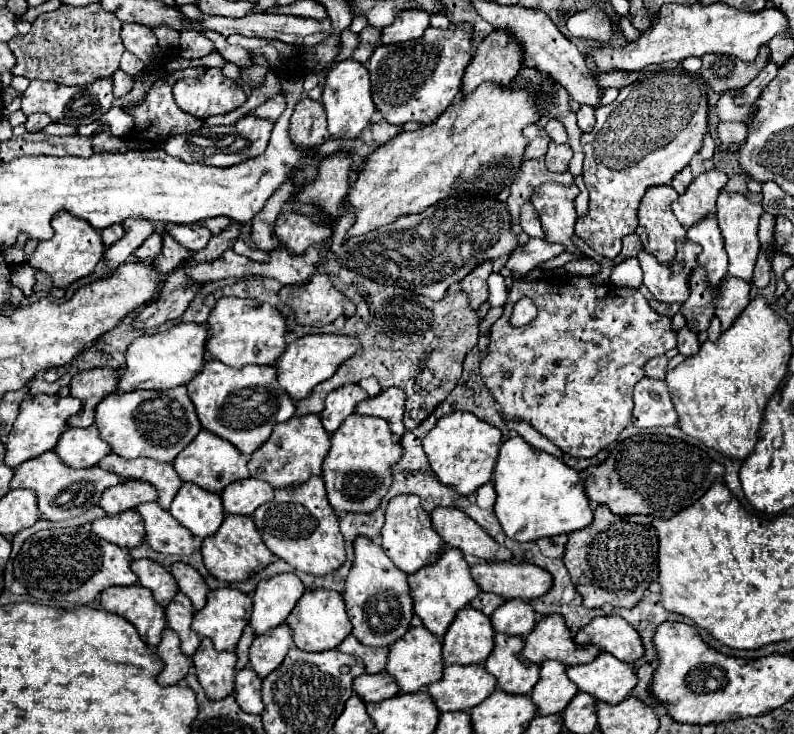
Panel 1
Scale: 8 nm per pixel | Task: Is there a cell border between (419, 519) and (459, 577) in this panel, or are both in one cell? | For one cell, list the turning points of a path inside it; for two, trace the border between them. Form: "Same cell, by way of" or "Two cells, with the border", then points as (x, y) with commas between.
Two cells, with the border (408, 576), (418, 573), (424, 566), (436, 563), (447, 547)

